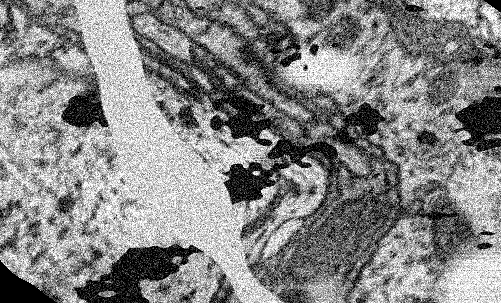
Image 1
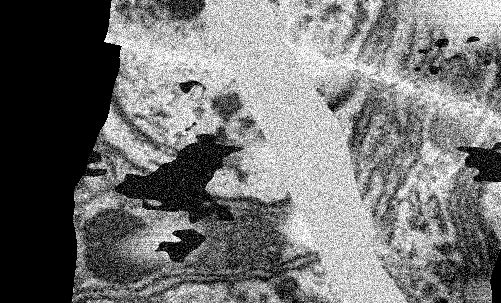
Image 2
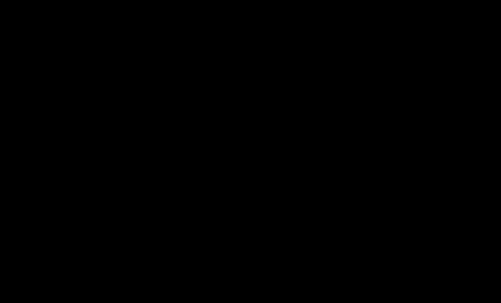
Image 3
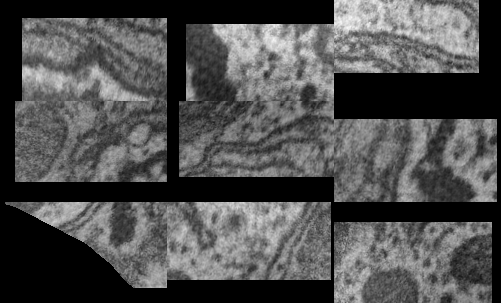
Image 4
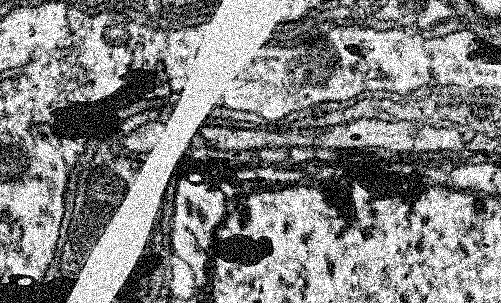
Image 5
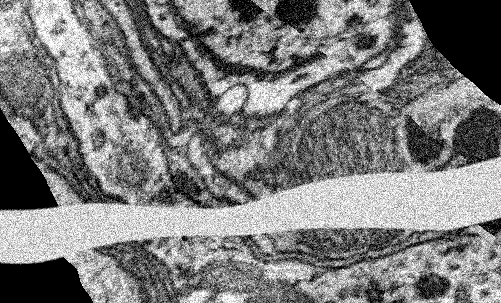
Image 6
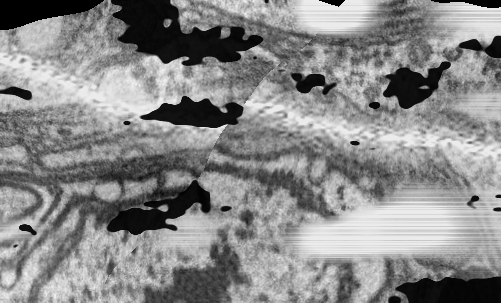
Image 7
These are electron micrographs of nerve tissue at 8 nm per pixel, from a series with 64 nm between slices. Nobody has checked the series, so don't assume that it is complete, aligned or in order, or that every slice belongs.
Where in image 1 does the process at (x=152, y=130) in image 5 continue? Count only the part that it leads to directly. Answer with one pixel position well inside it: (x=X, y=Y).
(x=349, y=155)

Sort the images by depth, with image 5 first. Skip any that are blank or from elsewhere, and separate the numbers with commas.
5, 1, 2, 7, 6, 4

